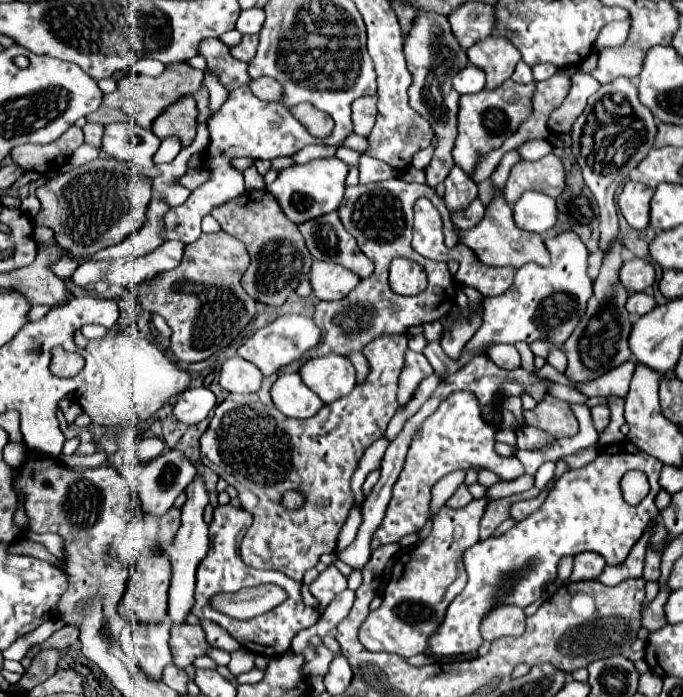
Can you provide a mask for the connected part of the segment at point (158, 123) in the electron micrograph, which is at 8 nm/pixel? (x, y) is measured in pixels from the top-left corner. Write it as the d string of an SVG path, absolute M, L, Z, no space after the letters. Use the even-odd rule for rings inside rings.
M182 97L176 105L170 105L152 125L152 131L156 137L178 137L182 147L188 147L194 141L196 135L196 101L192 97Z

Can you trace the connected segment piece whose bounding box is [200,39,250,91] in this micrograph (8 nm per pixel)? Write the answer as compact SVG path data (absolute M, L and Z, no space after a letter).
M216 39L202 41L200 43L200 55L206 57L208 67L220 77L222 85L228 91L250 83L250 77L246 71L248 65L244 61L234 59L222 41L216 41Z

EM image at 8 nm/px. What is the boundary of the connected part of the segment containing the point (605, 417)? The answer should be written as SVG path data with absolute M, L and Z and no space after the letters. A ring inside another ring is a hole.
M596 405L596 407L592 407L590 411L592 411L592 421L594 421L596 431L598 431L598 433L604 431L606 425L608 425L608 421L610 421L610 409L608 409L606 405Z

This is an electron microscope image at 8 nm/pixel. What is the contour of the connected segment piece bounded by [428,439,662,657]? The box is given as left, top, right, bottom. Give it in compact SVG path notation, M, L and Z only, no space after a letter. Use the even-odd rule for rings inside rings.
M626 439L606 445L592 463L564 473L540 509L518 521L500 537L490 537L470 547L464 553L468 583L464 591L450 603L444 623L436 635L432 635L428 653L436 657L476 653L484 641L480 635L480 623L492 611L492 607L516 605L524 609L534 603L542 595L544 585L556 579L558 561L564 555L594 551L600 553L608 565L624 563L648 521L658 513L654 497L660 491L660 469L662 463L656 457L636 449L636 445ZM631 470L644 471L652 487L648 497L636 507L626 505L622 493L618 491L622 475Z

